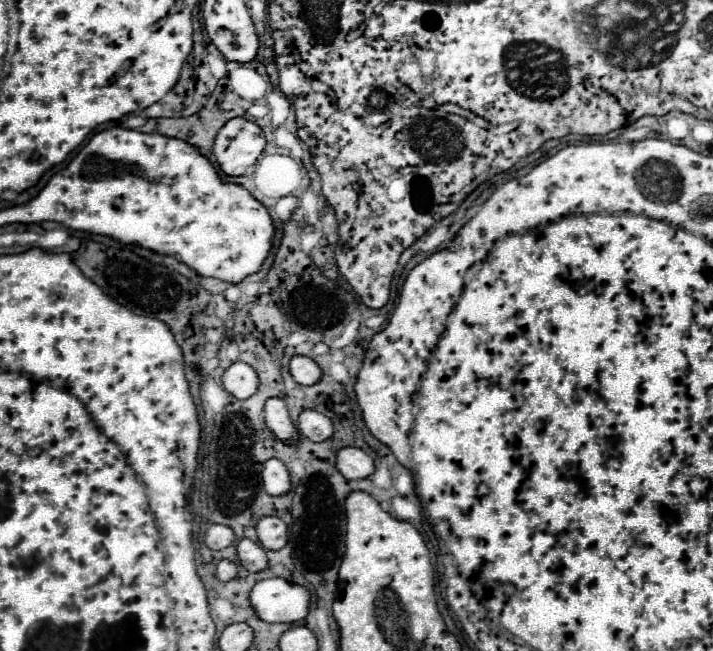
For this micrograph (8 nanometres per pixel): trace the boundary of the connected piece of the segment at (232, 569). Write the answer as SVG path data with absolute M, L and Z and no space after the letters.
M221 560L221 562L217 564L215 576L217 576L221 582L227 582L227 580L235 578L235 574L237 574L237 564L235 564L235 562L231 562L231 560Z

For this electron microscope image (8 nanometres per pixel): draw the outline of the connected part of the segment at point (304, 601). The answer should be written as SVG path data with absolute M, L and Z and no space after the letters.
M267 578L253 586L251 608L265 622L299 622L309 610L309 592L283 578Z

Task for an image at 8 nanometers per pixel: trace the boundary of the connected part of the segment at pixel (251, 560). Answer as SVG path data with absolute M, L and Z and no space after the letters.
M247 538L239 540L237 542L237 556L239 556L241 566L249 572L259 572L259 570L267 568L265 550L253 540L247 540Z

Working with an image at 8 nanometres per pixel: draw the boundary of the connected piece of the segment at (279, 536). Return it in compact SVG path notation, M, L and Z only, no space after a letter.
M265 516L257 522L257 538L265 550L281 550L287 544L287 526L277 516Z

